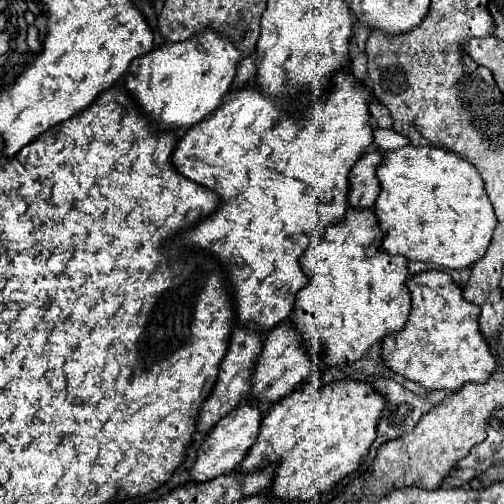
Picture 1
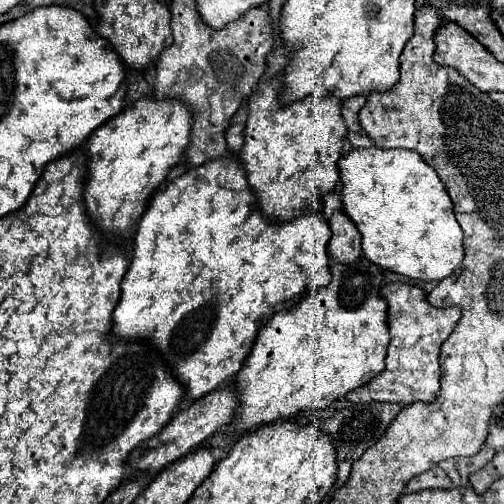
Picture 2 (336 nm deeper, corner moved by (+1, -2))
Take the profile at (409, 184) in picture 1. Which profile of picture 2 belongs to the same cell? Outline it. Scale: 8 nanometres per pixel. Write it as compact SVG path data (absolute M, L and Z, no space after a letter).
M378 146L354 148L346 158L340 158L338 170L340 180L344 184L342 190L344 212L358 226L362 234L362 252L370 262L388 268L392 272L398 272L402 276L426 282L430 280L440 282L460 268L464 260L464 232L454 216L454 204L448 198L444 182L416 150L404 150L404 148L384 150Z

